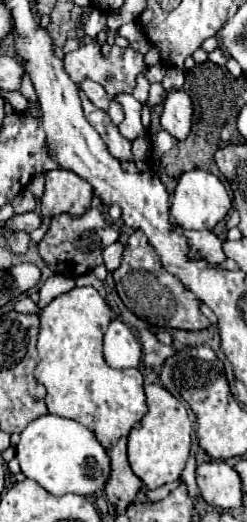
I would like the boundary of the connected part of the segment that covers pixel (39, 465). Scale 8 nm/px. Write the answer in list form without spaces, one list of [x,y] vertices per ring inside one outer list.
[[[45,414],[33,420],[21,432],[21,440],[17,444],[17,460],[21,464],[21,472],[27,478],[35,480],[55,496],[63,496],[67,492],[93,496],[105,488],[111,472],[107,450],[93,436],[93,432],[89,432],[89,428],[77,424],[75,420],[53,414]]]

